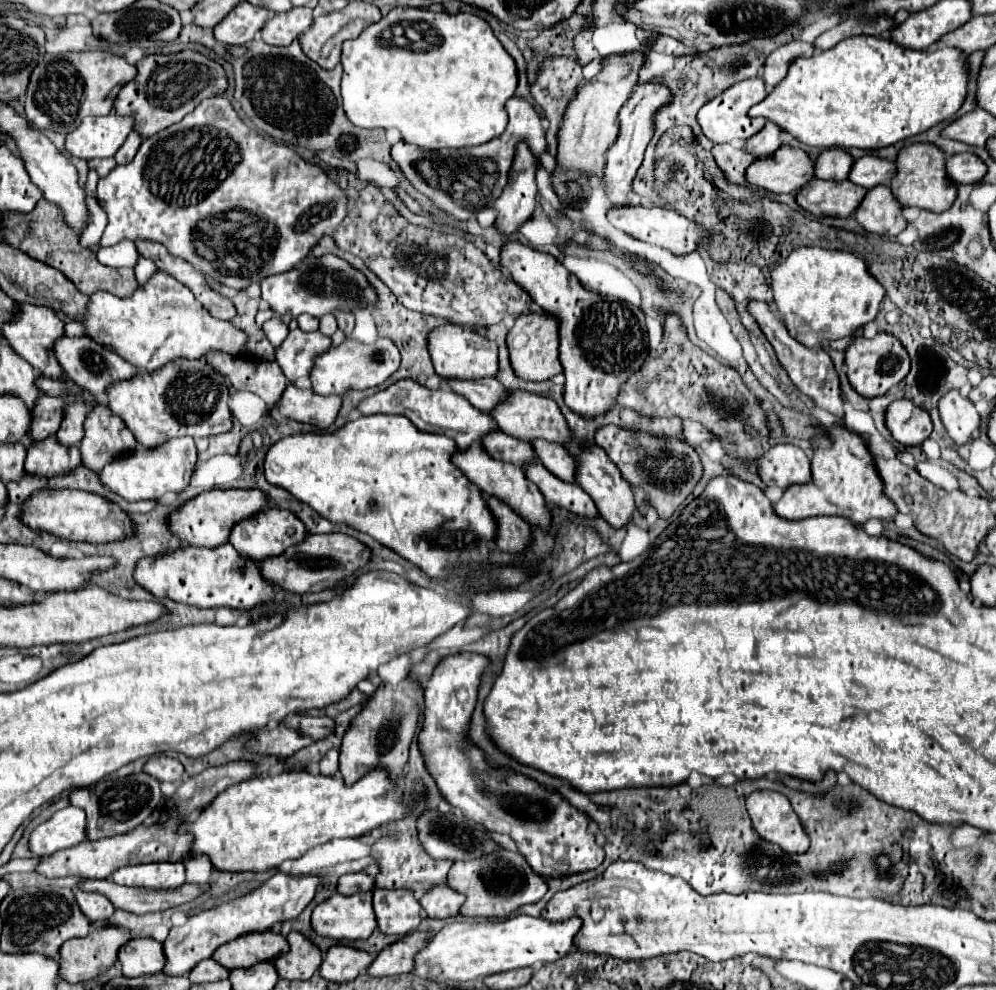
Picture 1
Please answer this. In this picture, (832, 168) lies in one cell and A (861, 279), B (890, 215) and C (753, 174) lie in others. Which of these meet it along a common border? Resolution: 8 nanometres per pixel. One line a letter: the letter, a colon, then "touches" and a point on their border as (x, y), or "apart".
A: apart
B: apart
C: touches (812, 168)

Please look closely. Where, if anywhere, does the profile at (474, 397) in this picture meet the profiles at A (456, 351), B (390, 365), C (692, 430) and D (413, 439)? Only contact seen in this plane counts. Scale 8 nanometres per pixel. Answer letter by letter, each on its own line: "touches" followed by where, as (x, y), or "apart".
A: touches (471, 380)
B: apart
C: apart
D: apart

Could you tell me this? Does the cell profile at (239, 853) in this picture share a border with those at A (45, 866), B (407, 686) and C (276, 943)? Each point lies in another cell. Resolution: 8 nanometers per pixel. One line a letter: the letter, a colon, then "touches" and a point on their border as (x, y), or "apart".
A: touches (185, 833)
B: touches (365, 775)
C: apart

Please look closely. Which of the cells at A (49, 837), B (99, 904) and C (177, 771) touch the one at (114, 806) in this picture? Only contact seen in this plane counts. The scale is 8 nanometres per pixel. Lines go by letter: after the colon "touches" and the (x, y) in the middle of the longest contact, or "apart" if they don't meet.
A: touches (85, 815)
B: apart
C: touches (149, 774)

